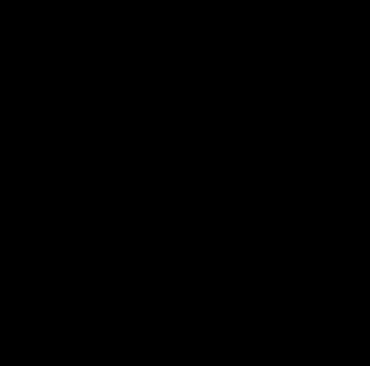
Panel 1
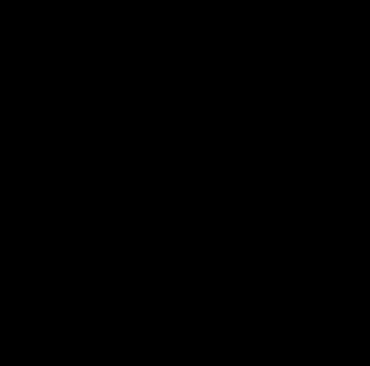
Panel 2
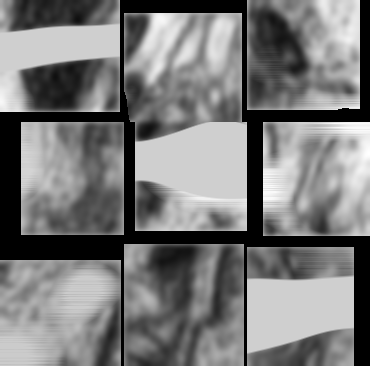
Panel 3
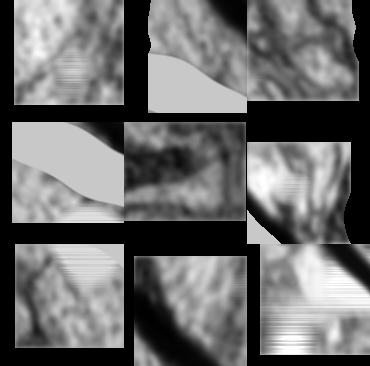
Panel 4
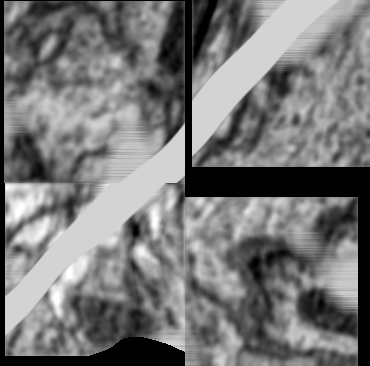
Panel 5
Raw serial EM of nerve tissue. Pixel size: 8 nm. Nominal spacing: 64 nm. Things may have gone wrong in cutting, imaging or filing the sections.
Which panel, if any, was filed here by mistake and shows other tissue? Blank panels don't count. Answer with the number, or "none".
none

